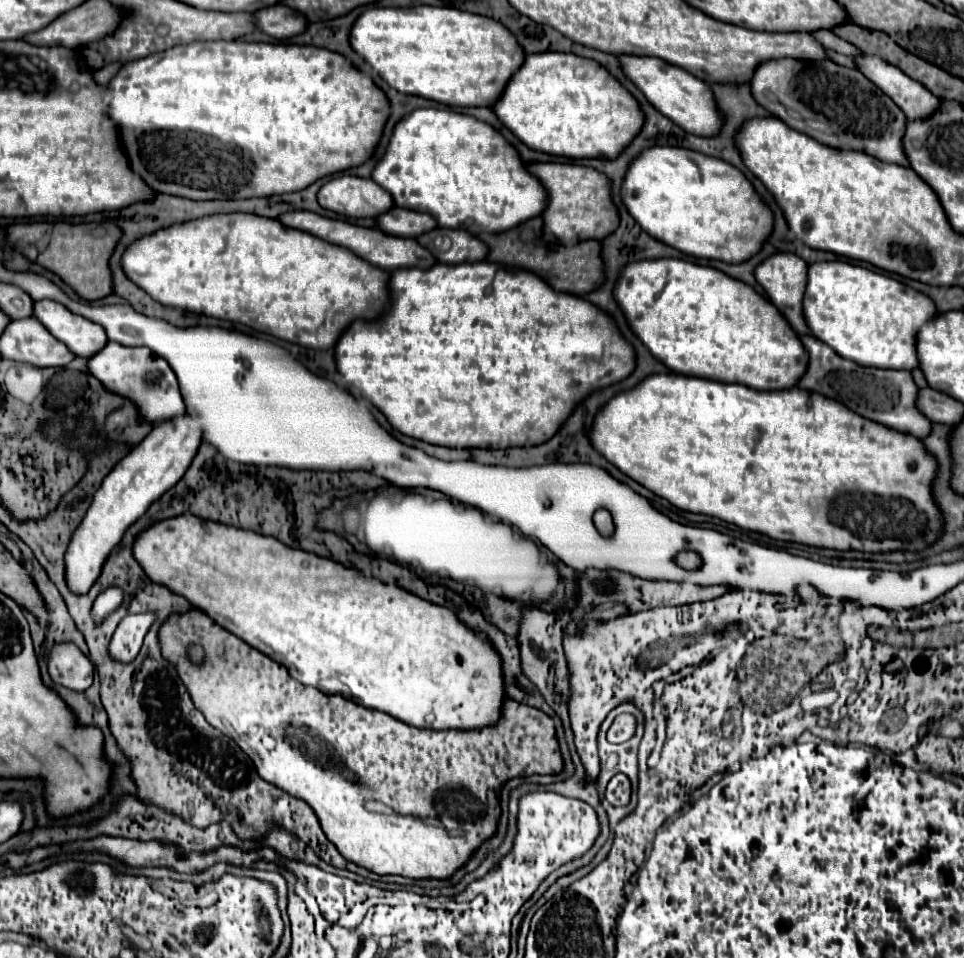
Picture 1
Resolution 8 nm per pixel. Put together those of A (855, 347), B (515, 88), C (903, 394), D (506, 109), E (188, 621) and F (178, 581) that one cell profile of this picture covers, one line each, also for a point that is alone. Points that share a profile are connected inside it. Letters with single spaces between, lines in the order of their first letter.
A
B D
C
E
F

